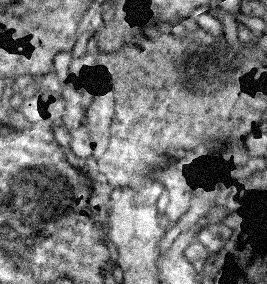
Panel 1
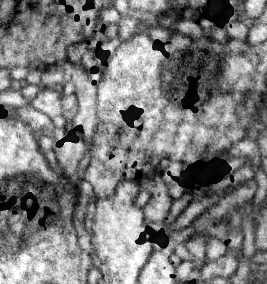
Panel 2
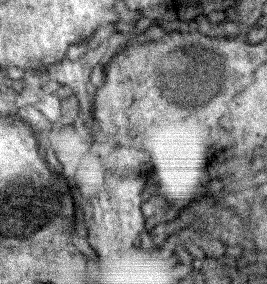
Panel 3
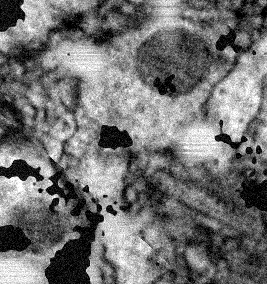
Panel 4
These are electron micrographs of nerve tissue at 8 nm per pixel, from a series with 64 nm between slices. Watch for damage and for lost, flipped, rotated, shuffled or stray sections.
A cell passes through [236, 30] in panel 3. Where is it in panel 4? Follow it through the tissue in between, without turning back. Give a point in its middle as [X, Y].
[197, 15]

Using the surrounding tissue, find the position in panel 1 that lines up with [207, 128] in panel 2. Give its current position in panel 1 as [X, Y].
[221, 119]

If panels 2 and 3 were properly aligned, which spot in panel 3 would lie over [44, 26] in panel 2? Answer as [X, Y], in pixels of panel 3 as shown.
[44, 26]

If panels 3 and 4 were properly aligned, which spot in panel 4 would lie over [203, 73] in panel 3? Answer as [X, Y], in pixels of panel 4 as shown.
[187, 59]

